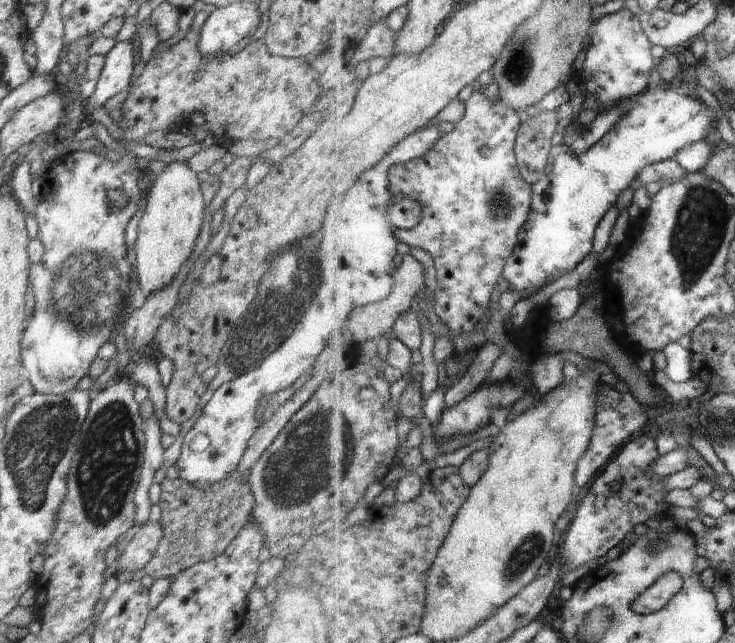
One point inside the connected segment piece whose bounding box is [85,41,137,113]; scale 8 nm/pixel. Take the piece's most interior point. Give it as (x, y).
(116, 75)

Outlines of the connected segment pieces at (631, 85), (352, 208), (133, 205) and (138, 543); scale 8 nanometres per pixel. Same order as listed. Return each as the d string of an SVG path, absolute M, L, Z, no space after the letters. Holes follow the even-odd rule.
M623 8L596 23L585 51L584 68L577 75L588 84L590 93L598 95L601 108L612 108L628 98L645 95L651 89L650 76L659 62L652 56L652 48L654 44L646 36L641 18Z
M432 124L422 128L422 130L418 130L416 134L412 134L412 136L398 144L392 150L390 158L382 160L382 166L376 166L374 170L368 170L366 178L362 178L362 182L358 182L358 186L354 186L354 190L350 190L350 194L346 194L346 202L342 202L342 200L330 202L319 233L321 241L320 246L318 246L318 252L316 252L316 260L318 260L318 268L320 268L320 284L318 284L314 300L306 308L300 323L294 326L294 332L290 334L290 337L280 348L276 348L276 351L269 358L262 361L258 367L243 373L232 381L222 384L212 394L212 398L204 406L202 414L198 416L198 420L194 422L192 429L184 436L182 454L180 454L180 459L176 463L178 474L180 475L179 479L197 488L203 488L213 486L216 482L228 478L232 472L235 472L242 456L245 454L250 438L254 436L261 425L255 416L258 406L264 400L288 388L288 386L299 384L305 379L307 374L311 374L312 370L314 370L313 366L316 364L320 352L324 350L326 342L330 340L330 336L335 337L337 334L342 337L346 336L349 329L349 319L354 310L358 310L364 305L369 306L376 302L386 301L386 298L393 294L394 274L397 274L399 270L396 268L396 262L392 262L398 256L398 244L400 244L400 240L396 238L396 228L414 228L414 226L418 226L422 222L422 216L425 215L425 208L416 198L392 192L392 188L390 188L390 170L398 162L412 162L412 160L418 160L418 158L426 156L426 154L430 153L430 150L434 150L434 146L438 145L438 140L442 136L444 136L444 132L442 132L440 124ZM198 434L203 434L210 439L210 444L208 444L208 448L204 452L194 452L190 448L193 438Z
M76 151L60 155L54 164L46 168L44 174L42 174L40 179L36 182L36 190L39 197L38 208L36 208L36 222L38 222L38 228L40 228L40 230L38 230L37 239L44 245L44 256L42 256L40 262L30 266L28 283L30 283L32 290L34 290L34 292L32 292L32 294L34 294L34 310L32 310L32 314L26 318L26 320L28 320L28 326L26 326L26 330L23 331L24 334L21 341L21 360L25 371L25 377L30 380L30 383L34 387L35 394L53 393L54 395L60 395L75 389L78 382L88 375L90 366L98 357L98 351L102 348L102 345L106 344L106 342L115 344L118 335L121 333L124 334L121 320L127 309L127 300L131 294L134 275L134 265L127 260L125 230L129 220L143 207L140 203L142 194L138 187L138 178L142 170L138 168L138 166L144 166L144 163L139 162L132 154L123 156L118 162L111 162L108 158L101 156L97 152ZM108 190L120 190L120 192L128 198L126 208L114 210L112 204L110 204L108 198L106 198L106 192L108 192Z
M160 521L147 523L142 526L134 538L125 548L121 549L116 561L117 573L121 572L136 572L144 569L144 566L150 562L150 558L154 556L158 544L163 536L162 526Z

